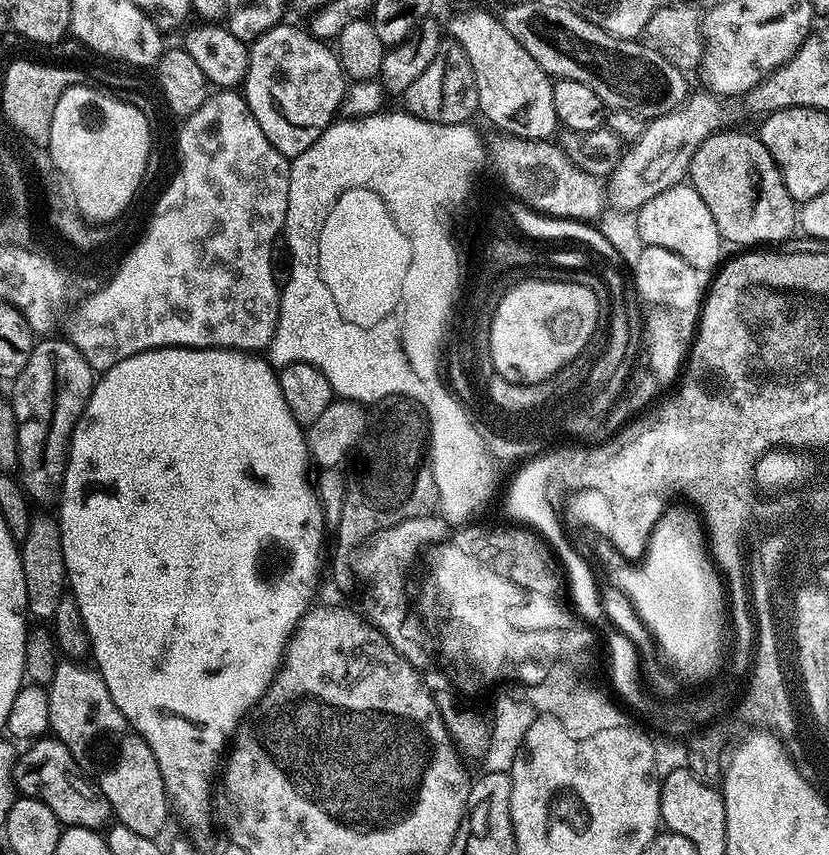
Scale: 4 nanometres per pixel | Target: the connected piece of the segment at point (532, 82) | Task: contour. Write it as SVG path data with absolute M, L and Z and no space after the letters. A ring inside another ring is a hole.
M469 10L459 19L458 42L466 50L466 56L470 58L470 66L474 70L474 78L478 82L478 102L482 116L485 116L494 127L501 128L501 133L509 136L520 136L523 140L549 139L553 135L551 132L558 128L552 93L553 77L545 73L542 66L519 44L518 39L506 30L499 15L491 16L488 12Z

